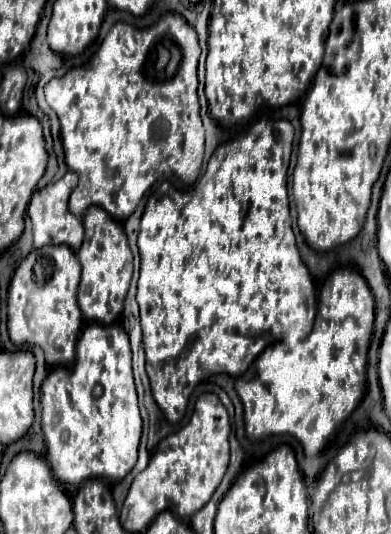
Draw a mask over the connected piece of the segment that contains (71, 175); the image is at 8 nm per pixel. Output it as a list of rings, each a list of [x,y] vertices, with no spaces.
[[[67,172],[61,180],[45,186],[37,194],[33,194],[29,208],[27,208],[27,214],[29,214],[31,224],[33,224],[35,248],[43,248],[47,244],[67,244],[73,250],[81,248],[81,240],[83,240],[81,220],[77,216],[73,216],[67,208],[67,200],[69,200],[71,192],[77,188],[77,182],[79,182],[79,176],[75,172]]]

